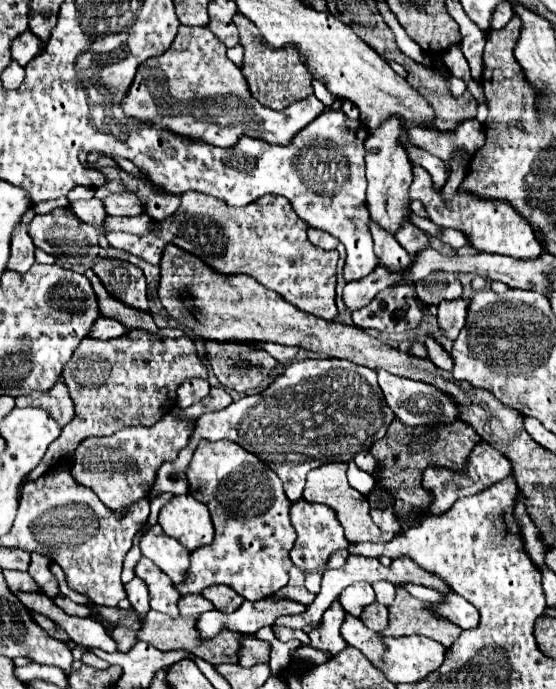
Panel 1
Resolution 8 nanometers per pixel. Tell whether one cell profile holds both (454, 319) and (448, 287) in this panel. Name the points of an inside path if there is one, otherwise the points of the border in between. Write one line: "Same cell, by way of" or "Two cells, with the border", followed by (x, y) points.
Two cells, with the border (438, 305), (443, 300), (462, 298)

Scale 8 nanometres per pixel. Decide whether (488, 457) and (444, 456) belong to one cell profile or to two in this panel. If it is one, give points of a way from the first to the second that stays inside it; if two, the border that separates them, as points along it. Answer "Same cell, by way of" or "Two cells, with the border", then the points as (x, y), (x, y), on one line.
Two cells, with the border (432, 494), (430, 490), (423, 488), (423, 472), (431, 466), (449, 468), (454, 473), (462, 472), (465, 470), (467, 460), (473, 448), (482, 441)

